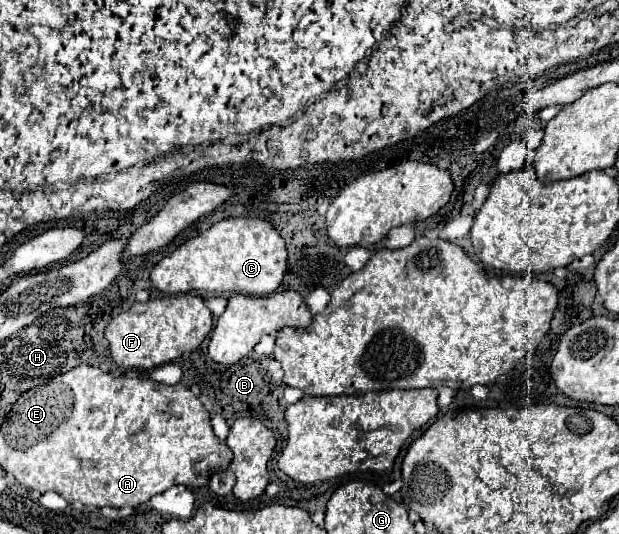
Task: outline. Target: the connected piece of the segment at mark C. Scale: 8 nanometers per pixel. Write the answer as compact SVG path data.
M226 218L204 234L184 242L172 254L162 258L150 278L152 286L168 294L186 294L194 290L206 292L238 292L250 296L272 294L286 270L286 248L282 236L262 218Z

